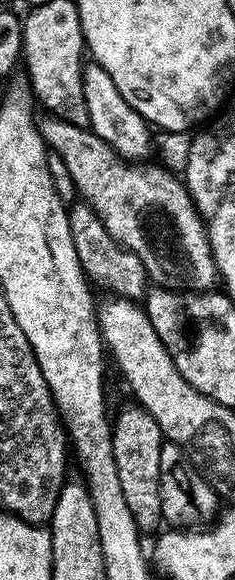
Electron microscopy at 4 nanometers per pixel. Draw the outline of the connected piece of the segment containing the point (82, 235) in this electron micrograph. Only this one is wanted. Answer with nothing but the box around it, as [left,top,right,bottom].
[68,201,150,301]

